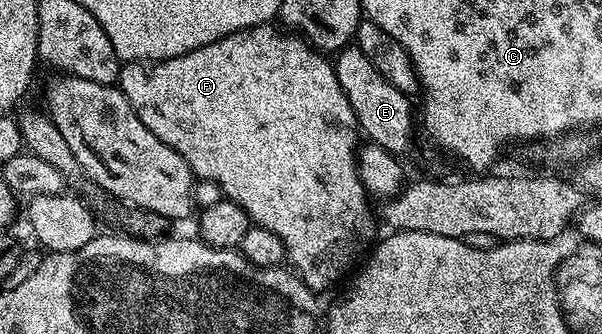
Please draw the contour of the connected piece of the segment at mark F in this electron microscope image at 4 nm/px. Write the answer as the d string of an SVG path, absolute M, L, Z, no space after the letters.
M274 25L249 27L228 37L220 37L200 49L192 49L192 53L184 53L180 57L126 63L118 72L116 86L124 93L128 105L132 105L136 117L140 117L140 121L144 121L144 125L148 125L148 129L152 129L152 133L156 133L156 137L164 141L164 145L172 145L172 149L176 149L176 153L180 153L180 157L188 161L198 179L216 181L216 185L222 187L223 196L238 205L247 214L251 224L272 229L272 233L276 233L276 237L284 241L286 257L294 274L299 275L304 285L308 285L316 293L323 293L322 291L328 290L353 265L354 258L362 250L365 252L375 242L376 215L375 212L374 215L370 212L370 207L366 204L368 196L358 176L360 128L356 121L356 113L352 113L352 105L348 105L348 97L340 89L340 81L334 72L333 62L297 34L287 33L275 27Z

